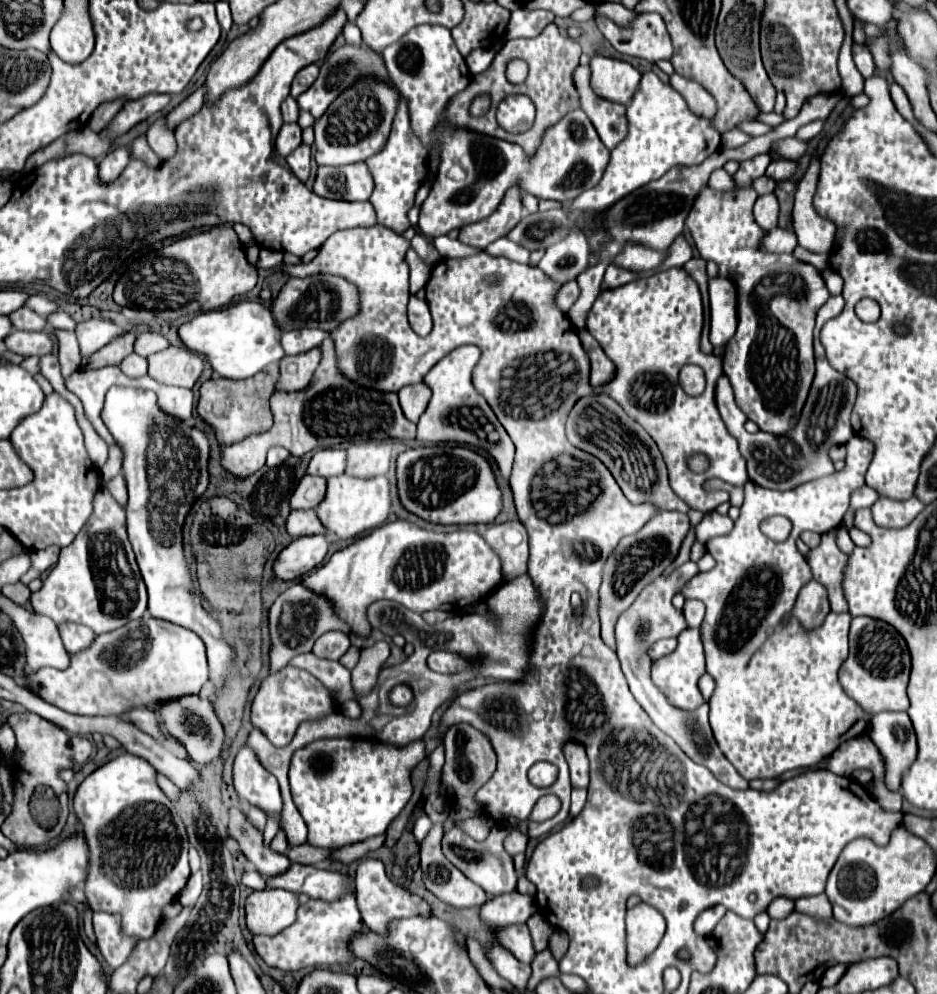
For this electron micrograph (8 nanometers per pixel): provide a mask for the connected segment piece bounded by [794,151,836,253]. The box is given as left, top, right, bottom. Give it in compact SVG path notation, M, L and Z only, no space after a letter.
M816 151L812 154L806 173L796 183L794 193L794 231L798 237L798 245L814 253L828 253L834 247L836 227L832 221L822 219L814 207L812 197L816 191L816 183L820 173L820 160Z

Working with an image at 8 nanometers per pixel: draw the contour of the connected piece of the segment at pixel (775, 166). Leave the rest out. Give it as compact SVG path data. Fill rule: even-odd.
M773 160L767 167L765 175L775 181L791 178L798 167L798 163L792 160Z

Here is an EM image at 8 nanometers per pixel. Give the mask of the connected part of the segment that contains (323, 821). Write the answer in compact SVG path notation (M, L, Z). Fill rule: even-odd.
M358 737L320 739L294 753L288 773L290 790L298 811L308 825L310 845L332 849L374 835L384 835L388 825L404 809L404 805L412 797L410 769L426 757L424 741L418 741L404 749L394 749L390 745L378 743L380 741L376 739Z

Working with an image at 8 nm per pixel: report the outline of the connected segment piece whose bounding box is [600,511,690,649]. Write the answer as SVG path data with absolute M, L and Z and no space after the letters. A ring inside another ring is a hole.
M660 511L654 515L638 533L624 537L616 549L610 553L606 565L604 565L604 579L600 587L600 621L602 621L602 641L610 647L616 649L616 637L614 637L614 625L618 621L618 615L628 609L638 593L650 585L678 555L678 549L690 529L690 521L686 513L678 511ZM646 559L654 567L646 567Z

